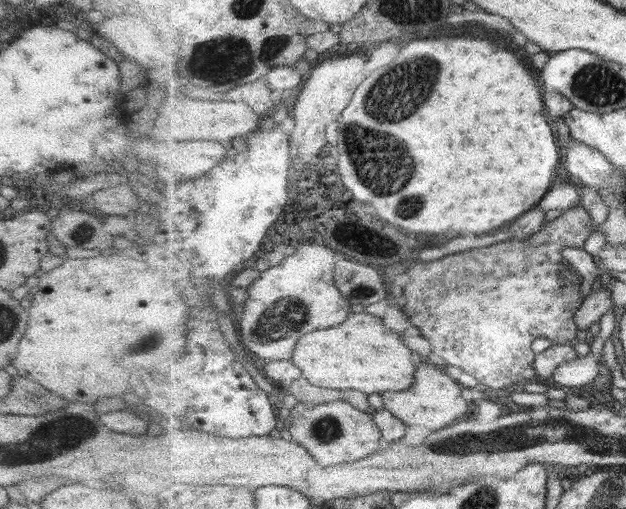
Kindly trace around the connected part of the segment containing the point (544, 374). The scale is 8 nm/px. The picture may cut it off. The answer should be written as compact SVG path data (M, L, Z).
M573 343L566 345L554 344L537 355L534 372L537 374L538 380L551 384L554 371L577 358L578 353L574 350Z

